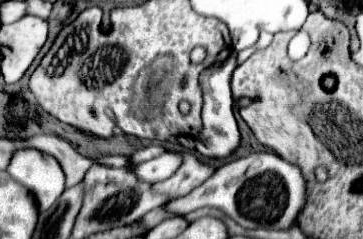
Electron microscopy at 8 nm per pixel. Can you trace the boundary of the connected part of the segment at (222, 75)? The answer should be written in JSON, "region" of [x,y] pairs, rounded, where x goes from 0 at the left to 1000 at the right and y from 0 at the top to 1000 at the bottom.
{"region":[[[631,234],[614,268],[592,268],[554,310],[554,368],[559,368],[559,410],[565,410],[559,552],[537,586],[537,619],[565,661],[625,661],[658,611],[664,569],[658,569],[658,536],[642,485],[642,410],[636,410],[636,310],[647,276],[653,259],[642,251],[642,234]]]}

